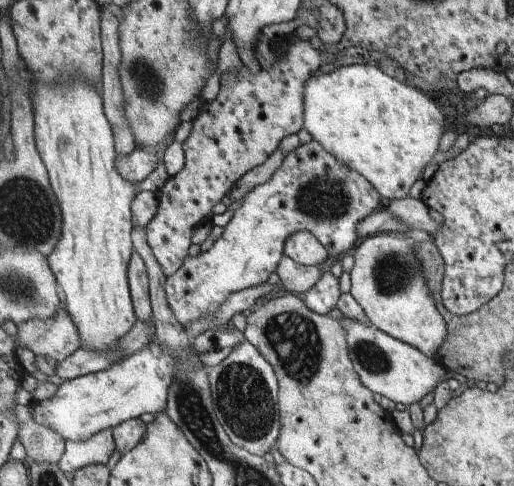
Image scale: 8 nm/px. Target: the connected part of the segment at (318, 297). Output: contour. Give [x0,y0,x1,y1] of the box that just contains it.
[301,271,340,315]

